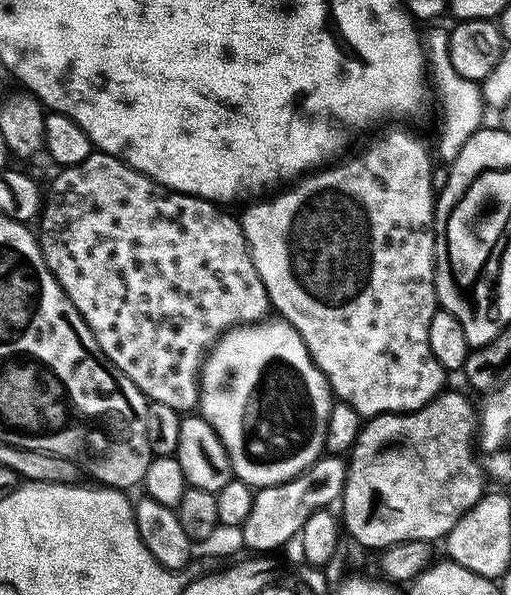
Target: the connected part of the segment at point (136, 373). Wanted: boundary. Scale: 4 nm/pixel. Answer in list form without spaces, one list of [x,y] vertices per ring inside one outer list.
[[[101,151],[91,152],[88,159],[59,168],[57,172],[54,182],[50,185],[50,193],[48,189],[41,208],[42,230],[37,230],[36,233],[47,267],[68,295],[68,299],[72,299],[76,311],[80,311],[80,315],[88,323],[92,335],[96,335],[96,343],[100,343],[104,355],[108,355],[108,359],[112,359],[112,363],[116,363],[116,367],[120,367],[120,371],[124,371],[124,375],[128,375],[128,379],[136,383],[136,387],[145,397],[179,411],[193,410],[190,408],[193,405],[195,408],[200,401],[200,374],[204,358],[222,334],[229,333],[235,327],[261,322],[265,318],[262,316],[265,315],[266,309],[268,313],[271,308],[270,297],[266,294],[264,283],[254,266],[241,220],[235,214],[233,217],[232,214],[225,213],[222,210],[225,208],[219,207],[215,202],[167,189],[165,185],[159,185],[157,181],[146,177],[139,169],[133,169],[119,157]]]

